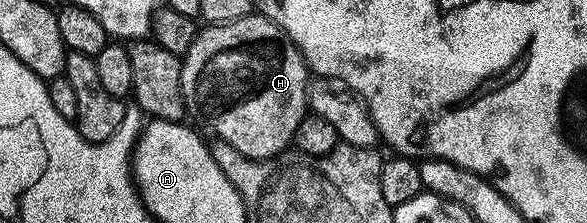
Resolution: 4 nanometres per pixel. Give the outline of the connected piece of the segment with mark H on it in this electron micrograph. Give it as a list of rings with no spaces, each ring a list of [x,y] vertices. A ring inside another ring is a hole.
[[[279,27],[274,30],[274,35],[241,36],[239,41],[201,59],[201,63],[202,67],[197,67],[198,74],[192,81],[191,92],[184,96],[186,110],[214,134],[215,140],[232,145],[232,149],[249,159],[273,159],[293,144],[296,129],[308,113],[312,79],[301,51]]]

